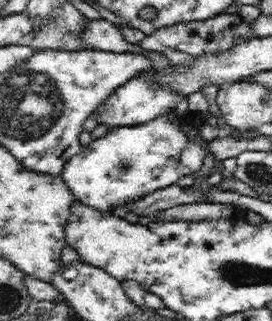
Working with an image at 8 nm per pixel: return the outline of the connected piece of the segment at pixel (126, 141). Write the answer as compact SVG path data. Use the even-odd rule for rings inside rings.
M173 107L148 122L109 131L93 139L64 165L62 180L75 198L105 213L114 205L173 187L181 179L196 175L209 155L210 142L195 123L190 111L177 113Z

